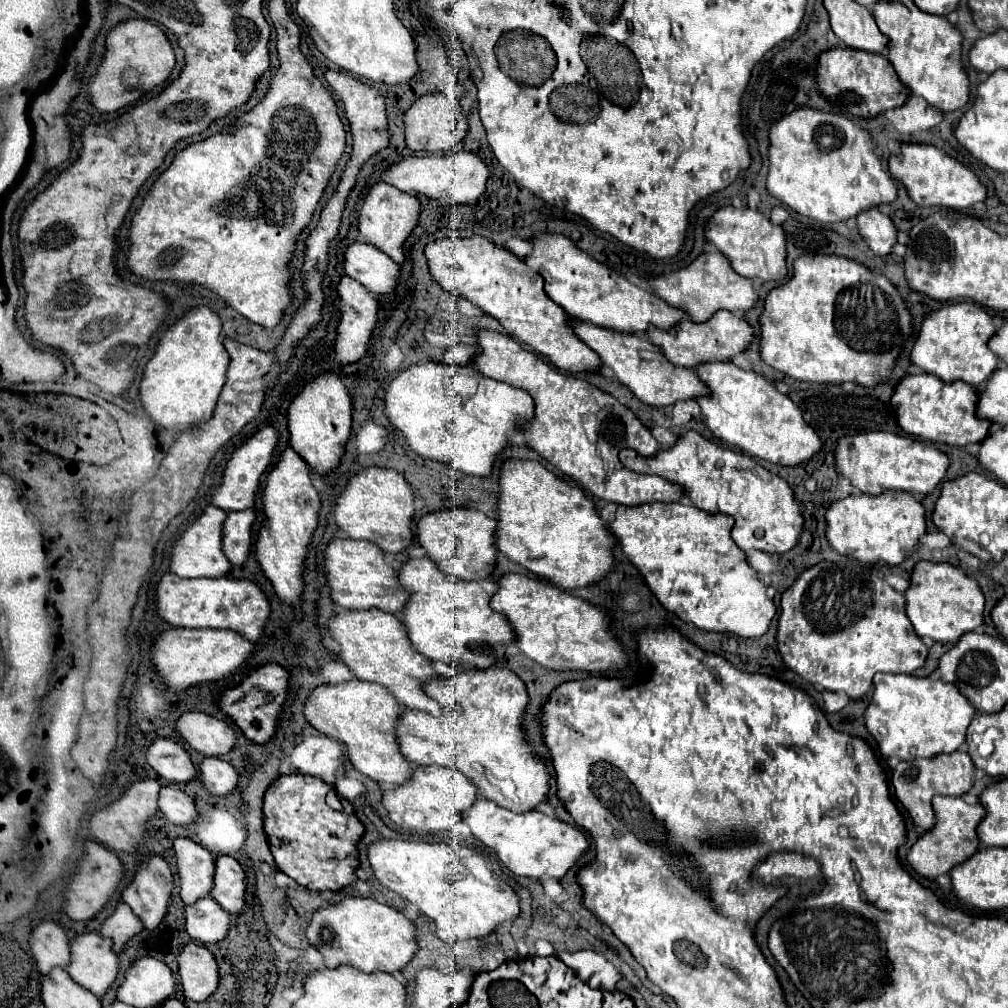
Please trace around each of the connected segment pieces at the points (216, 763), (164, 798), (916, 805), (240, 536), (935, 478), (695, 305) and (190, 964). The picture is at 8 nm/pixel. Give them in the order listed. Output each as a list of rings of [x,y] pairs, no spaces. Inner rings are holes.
[[[207,757],[201,763],[201,781],[209,793],[229,795],[239,783],[239,773],[231,763],[219,757]]]
[[[161,787],[159,809],[173,825],[189,825],[199,817],[193,797],[173,787]]]
[[[955,751],[949,755],[937,755],[933,759],[913,759],[913,761],[901,761],[891,775],[891,783],[895,787],[897,801],[903,805],[903,809],[909,813],[913,823],[921,827],[923,831],[931,831],[935,825],[935,811],[931,799],[935,795],[965,795],[973,787],[973,775],[975,765],[965,751]]]
[[[253,509],[231,511],[225,521],[223,549],[233,565],[241,565],[249,555],[253,543],[253,523],[255,523]]]
[[[889,431],[859,433],[855,437],[839,439],[835,451],[835,469],[841,477],[847,477],[853,487],[867,495],[879,495],[883,491],[909,491],[913,495],[929,495],[941,483],[949,467],[949,457],[931,441],[923,441],[911,435],[897,435]]]
[[[703,253],[695,259],[695,263],[673,271],[669,275],[651,279],[649,285],[653,287],[653,291],[665,299],[671,305],[679,305],[683,307],[689,317],[697,323],[703,323],[705,319],[711,319],[711,315],[715,315],[719,309],[727,309],[731,313],[739,311],[739,313],[747,313],[749,309],[753,309],[757,305],[757,291],[753,289],[753,283],[741,275],[737,275],[729,263],[729,259],[721,253]]]
[[[189,943],[179,953],[179,977],[183,995],[191,1001],[205,1001],[219,985],[219,967],[211,951],[201,943]]]

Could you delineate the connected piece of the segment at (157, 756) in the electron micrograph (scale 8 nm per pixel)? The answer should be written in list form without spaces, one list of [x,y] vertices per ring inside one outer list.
[[[157,739],[147,751],[147,763],[167,781],[187,783],[197,771],[183,745],[171,739]]]

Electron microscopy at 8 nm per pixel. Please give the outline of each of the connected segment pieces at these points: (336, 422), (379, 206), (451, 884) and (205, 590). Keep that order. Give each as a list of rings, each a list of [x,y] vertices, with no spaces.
[[[323,373],[315,381],[305,385],[305,389],[301,389],[301,393],[291,403],[287,419],[291,447],[311,467],[315,475],[325,477],[327,473],[339,467],[339,461],[345,453],[345,445],[351,435],[351,399],[339,375]]]
[[[377,183],[375,187],[371,187],[371,193],[363,201],[359,215],[359,231],[367,239],[367,243],[385,251],[393,261],[403,263],[405,261],[403,243],[411,235],[411,231],[419,225],[419,213],[421,213],[421,203],[417,197],[399,191],[393,185]]]
[[[381,839],[369,847],[369,863],[379,883],[427,915],[435,923],[437,935],[449,945],[459,939],[487,937],[501,923],[521,915],[519,895],[501,877],[495,877],[489,861],[469,847]]]
[[[167,573],[157,585],[157,613],[163,621],[177,627],[191,627],[191,629],[229,627],[245,633],[245,639],[257,641],[271,615],[271,605],[261,587],[247,579],[231,579],[231,577],[183,579],[177,577],[175,573]]]

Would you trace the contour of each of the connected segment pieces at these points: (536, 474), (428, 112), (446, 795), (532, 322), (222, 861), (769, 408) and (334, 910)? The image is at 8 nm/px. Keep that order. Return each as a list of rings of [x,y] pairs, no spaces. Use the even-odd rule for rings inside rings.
[[[511,459],[501,467],[501,497],[499,497],[499,521],[495,547],[511,561],[523,565],[543,581],[549,581],[561,589],[577,589],[599,583],[615,565],[615,549],[619,547],[617,537],[611,533],[607,523],[597,515],[595,503],[587,493],[569,479],[561,479],[547,471],[537,461]]]
[[[443,93],[419,97],[405,113],[405,141],[411,151],[447,151],[465,139],[469,131],[467,117],[461,107],[449,103]]]
[[[415,767],[415,773],[409,783],[399,785],[395,791],[385,791],[383,807],[387,809],[389,817],[409,831],[426,833],[425,836],[437,832],[449,831],[451,821],[461,821],[461,813],[469,809],[477,801],[477,785],[473,785],[463,773],[457,769],[447,767]],[[451,807],[451,815],[449,815]],[[451,817],[451,819],[449,819]],[[441,829],[447,829],[441,831]]]
[[[479,235],[469,239],[441,239],[425,247],[425,257],[433,279],[443,289],[479,305],[489,317],[497,319],[509,335],[547,357],[555,367],[567,373],[601,371],[603,361],[599,355],[573,333],[573,327],[569,325],[571,315],[545,295],[543,277],[505,247]]]
[[[217,855],[217,871],[215,871],[215,887],[211,897],[221,903],[231,915],[239,915],[245,909],[245,871],[237,859],[229,855]]]
[[[711,363],[697,369],[709,385],[711,395],[697,399],[713,435],[751,457],[759,457],[783,467],[809,461],[821,449],[817,431],[805,423],[801,409],[783,395],[769,379],[755,371],[741,371],[733,363]]]
[[[349,897],[337,905],[315,911],[307,927],[307,939],[321,951],[327,967],[349,965],[363,973],[401,971],[419,949],[415,925],[397,909],[371,897]]]

